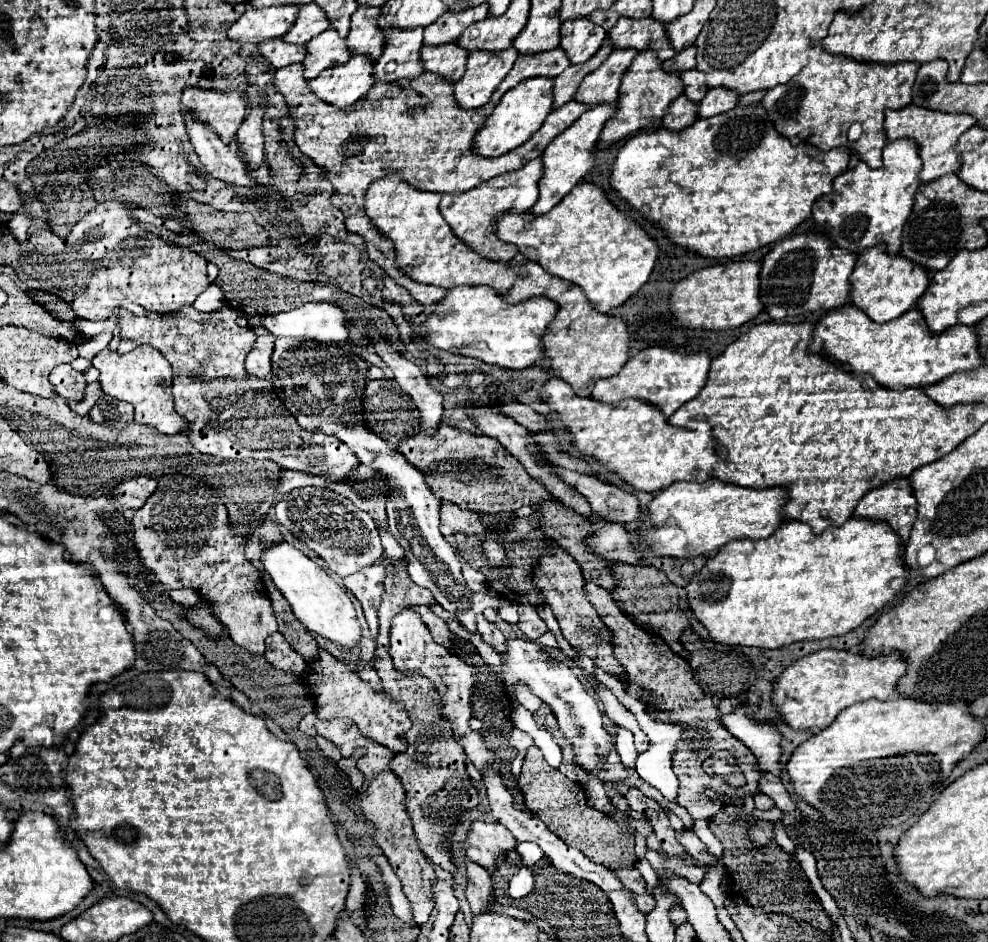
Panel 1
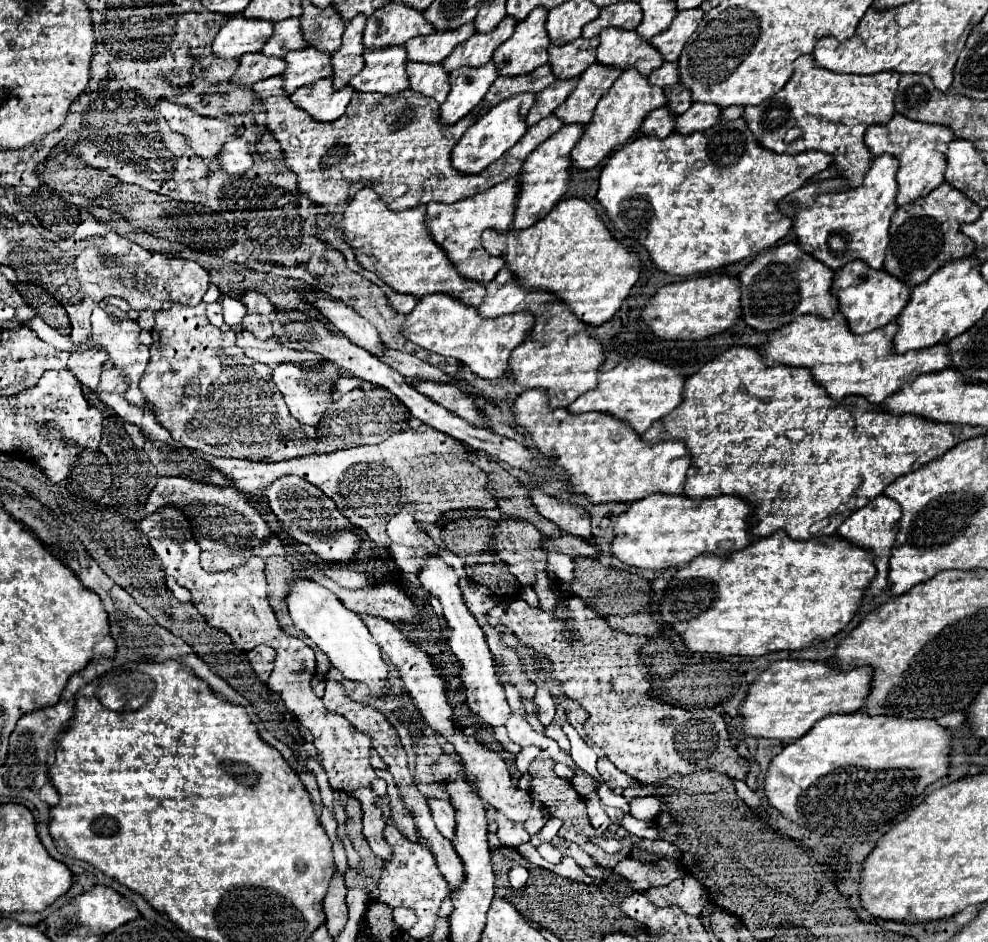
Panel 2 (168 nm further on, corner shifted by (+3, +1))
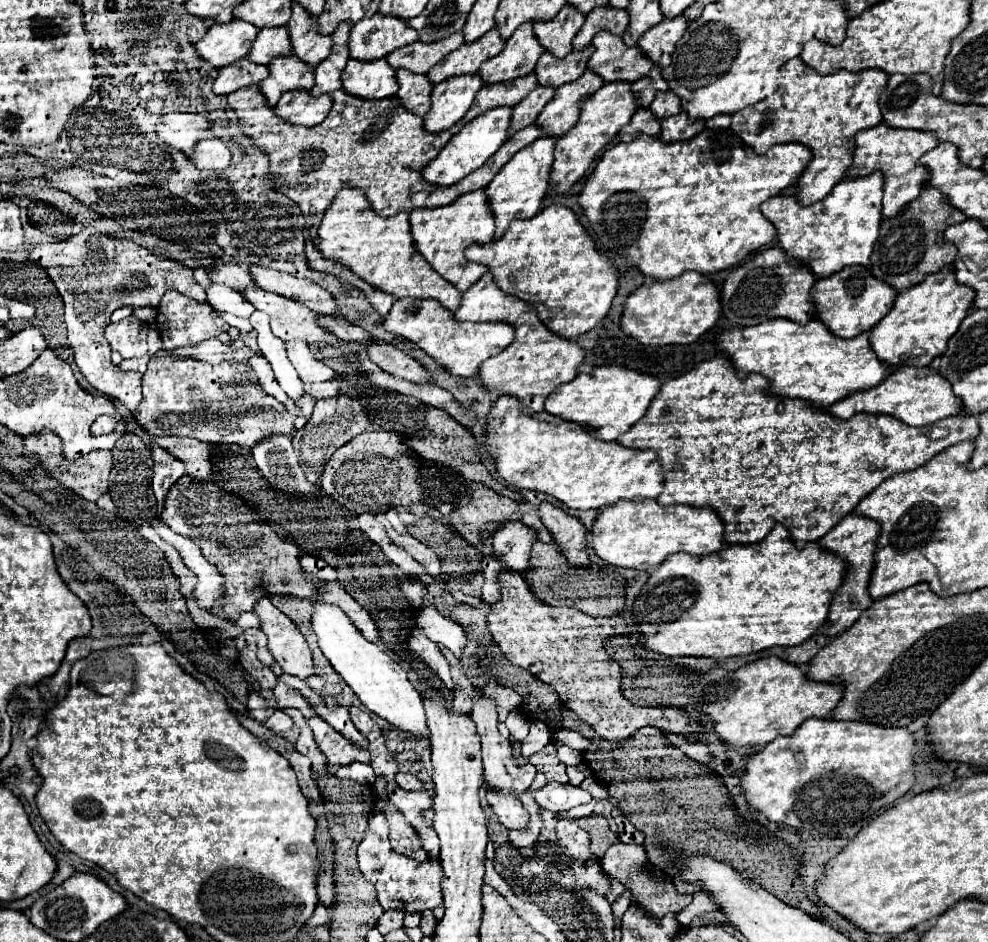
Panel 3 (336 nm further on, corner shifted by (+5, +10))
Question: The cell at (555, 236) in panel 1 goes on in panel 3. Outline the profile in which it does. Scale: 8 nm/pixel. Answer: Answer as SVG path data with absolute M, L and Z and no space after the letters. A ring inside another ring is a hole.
M560 204L528 220L514 220L500 240L470 244L464 254L488 266L502 292L534 304L540 320L570 340L592 330L608 314L620 284L620 270L612 258L596 248L576 214Z

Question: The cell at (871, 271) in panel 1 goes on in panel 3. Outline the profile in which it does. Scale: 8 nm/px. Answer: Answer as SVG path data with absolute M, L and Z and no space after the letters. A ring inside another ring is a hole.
M844 266L828 278L818 278L812 288L818 318L840 338L852 338L874 328L894 306L898 292L884 280L870 274L866 266Z

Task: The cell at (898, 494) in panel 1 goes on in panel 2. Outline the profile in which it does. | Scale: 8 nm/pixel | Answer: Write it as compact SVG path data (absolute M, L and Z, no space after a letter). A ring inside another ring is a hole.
M878 495L876 499L872 499L872 503L858 509L856 513L852 513L836 531L836 535L846 539L848 543L874 553L876 577L874 577L874 581L870 581L870 587L866 591L872 597L876 597L888 585L888 557L890 557L890 549L892 549L892 543L894 543L896 533L898 533L900 515L902 515L902 511L898 509L898 503L894 503L894 499L888 499L886 495Z

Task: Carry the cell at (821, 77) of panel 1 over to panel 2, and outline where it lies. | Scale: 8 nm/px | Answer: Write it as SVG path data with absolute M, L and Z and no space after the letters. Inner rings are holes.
M802 55L794 63L794 73L792 73L790 81L786 83L786 87L780 89L772 99L766 99L766 103L760 103L758 107L746 107L742 117L746 119L746 125L754 133L756 141L762 147L766 147L768 151L796 155L796 153L802 153L808 149L816 149L816 151L828 153L828 155L832 155L832 165L840 169L840 177L846 179L846 187L856 187L862 183L864 173L868 171L870 161L872 161L872 155L864 143L864 131L870 125L884 125L892 119L898 77L900 75L894 71L882 71L876 75L838 75L838 73L830 73L828 69L814 67L812 55ZM792 127L804 129L804 137L786 145L784 135Z

